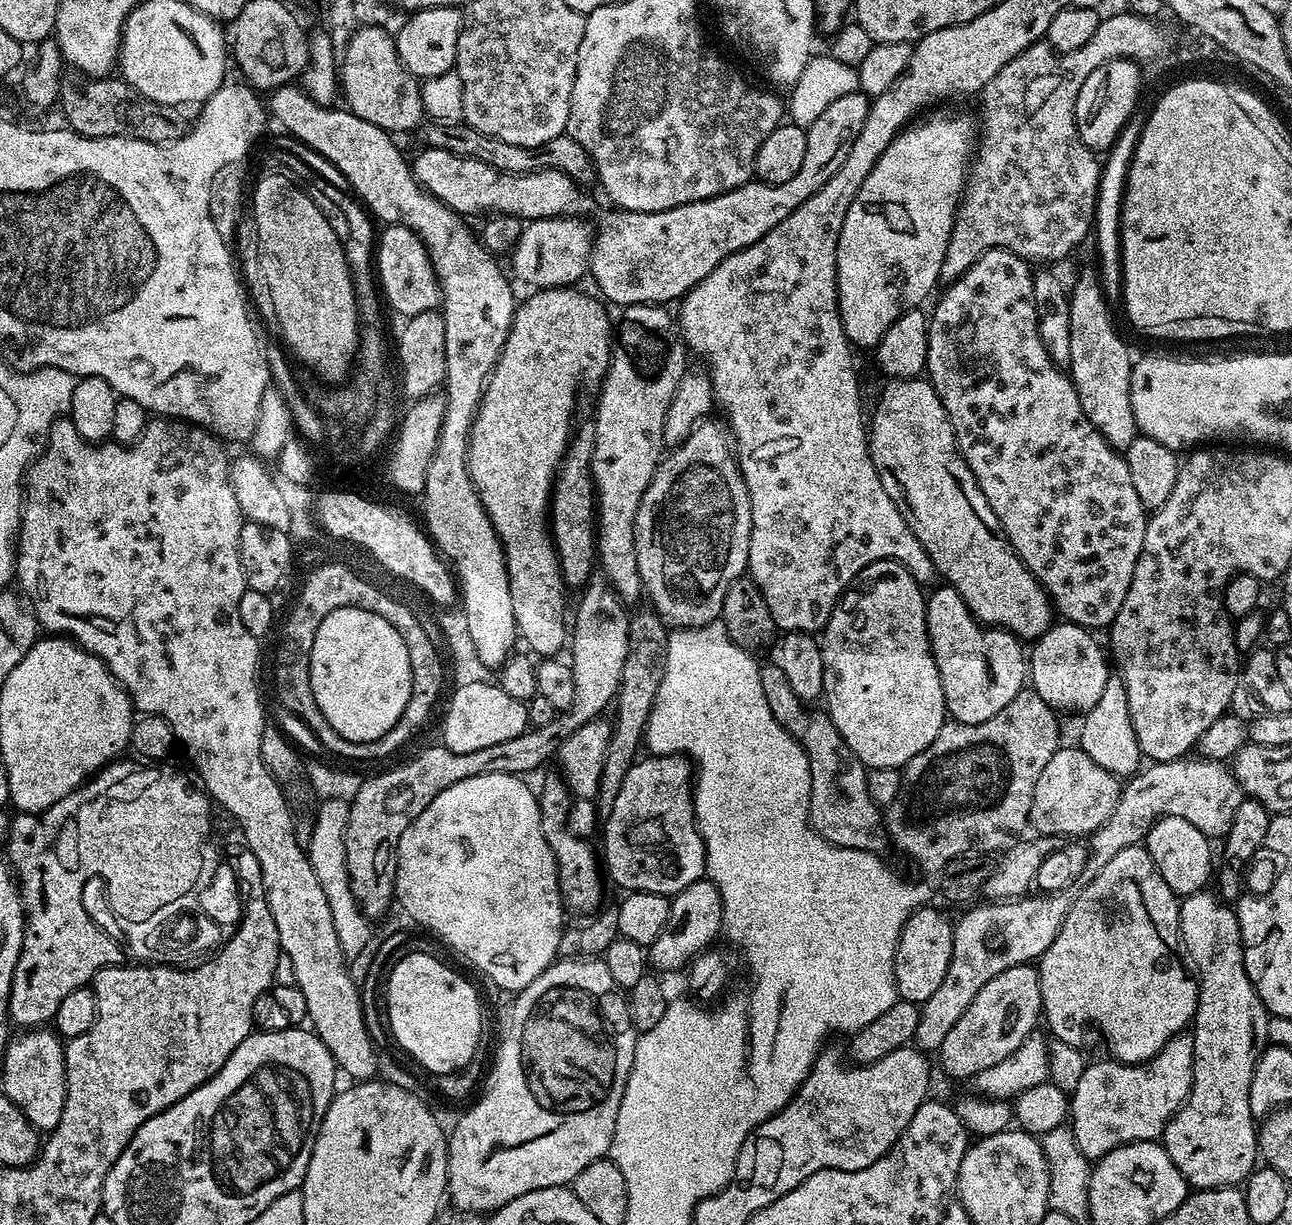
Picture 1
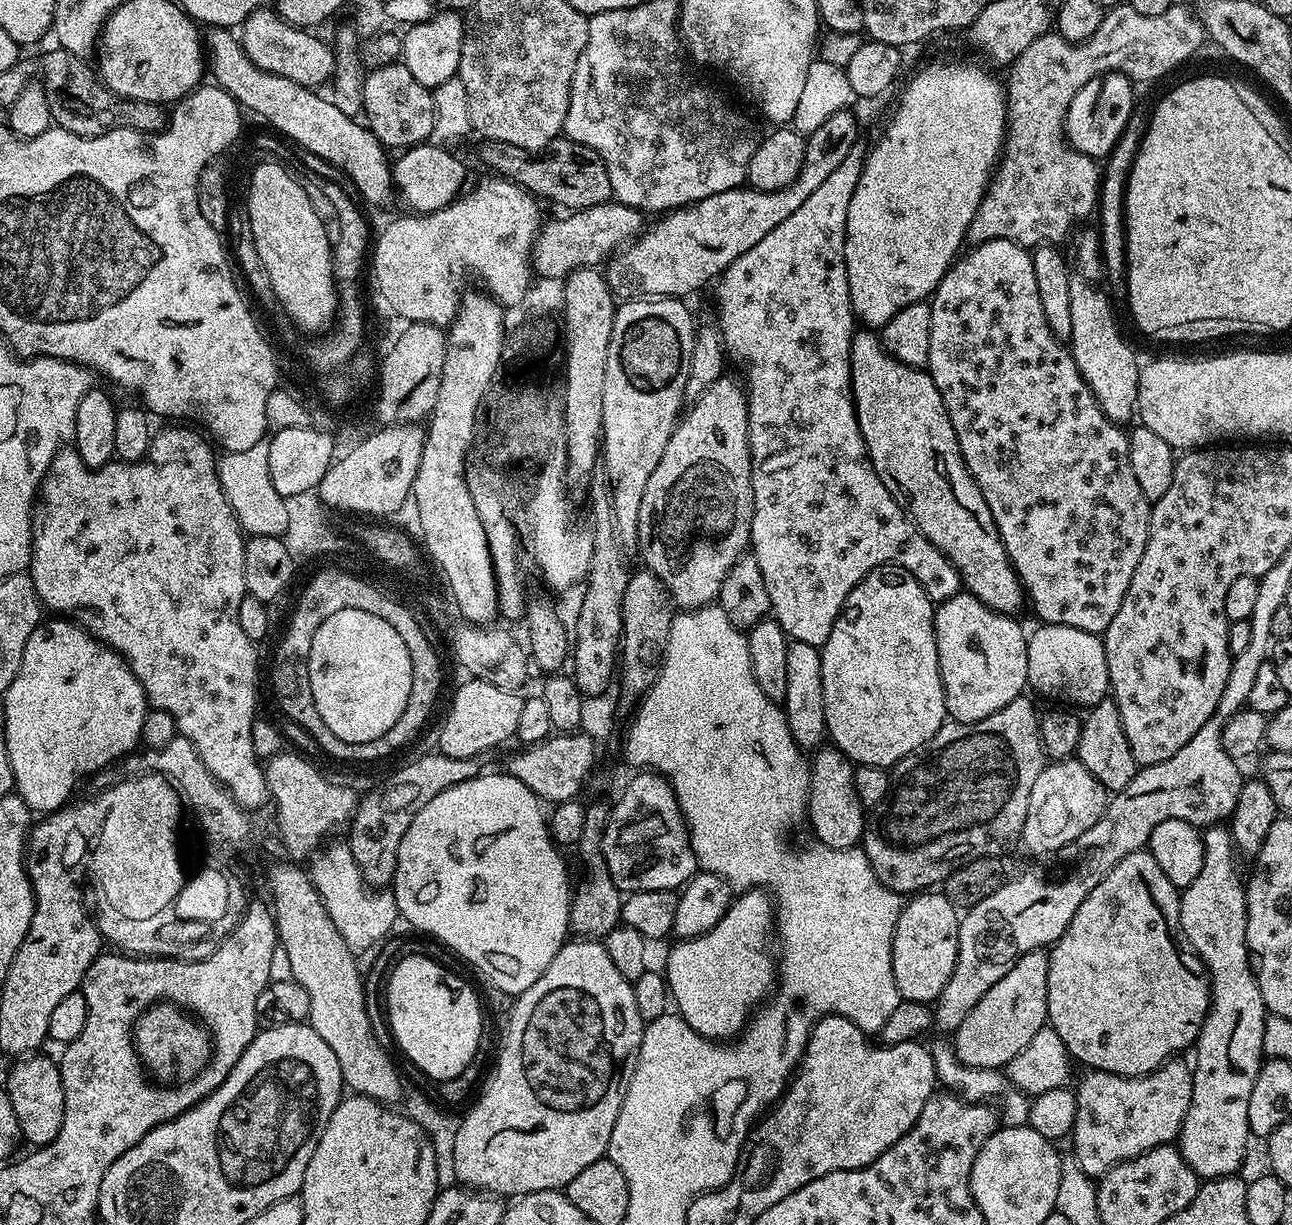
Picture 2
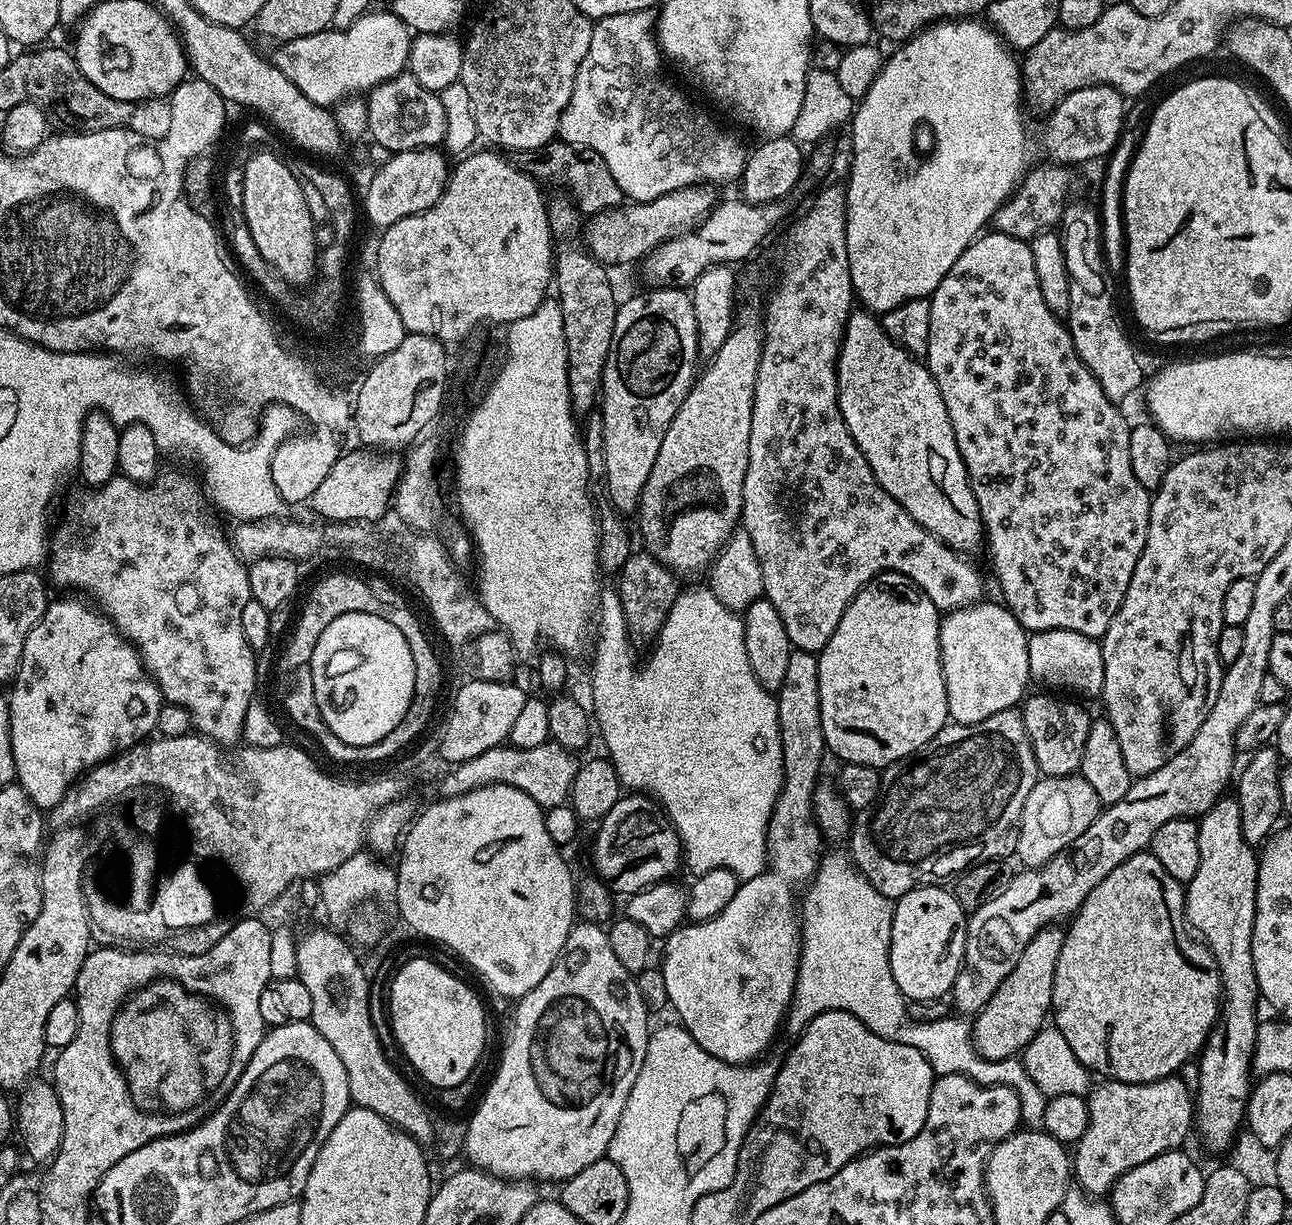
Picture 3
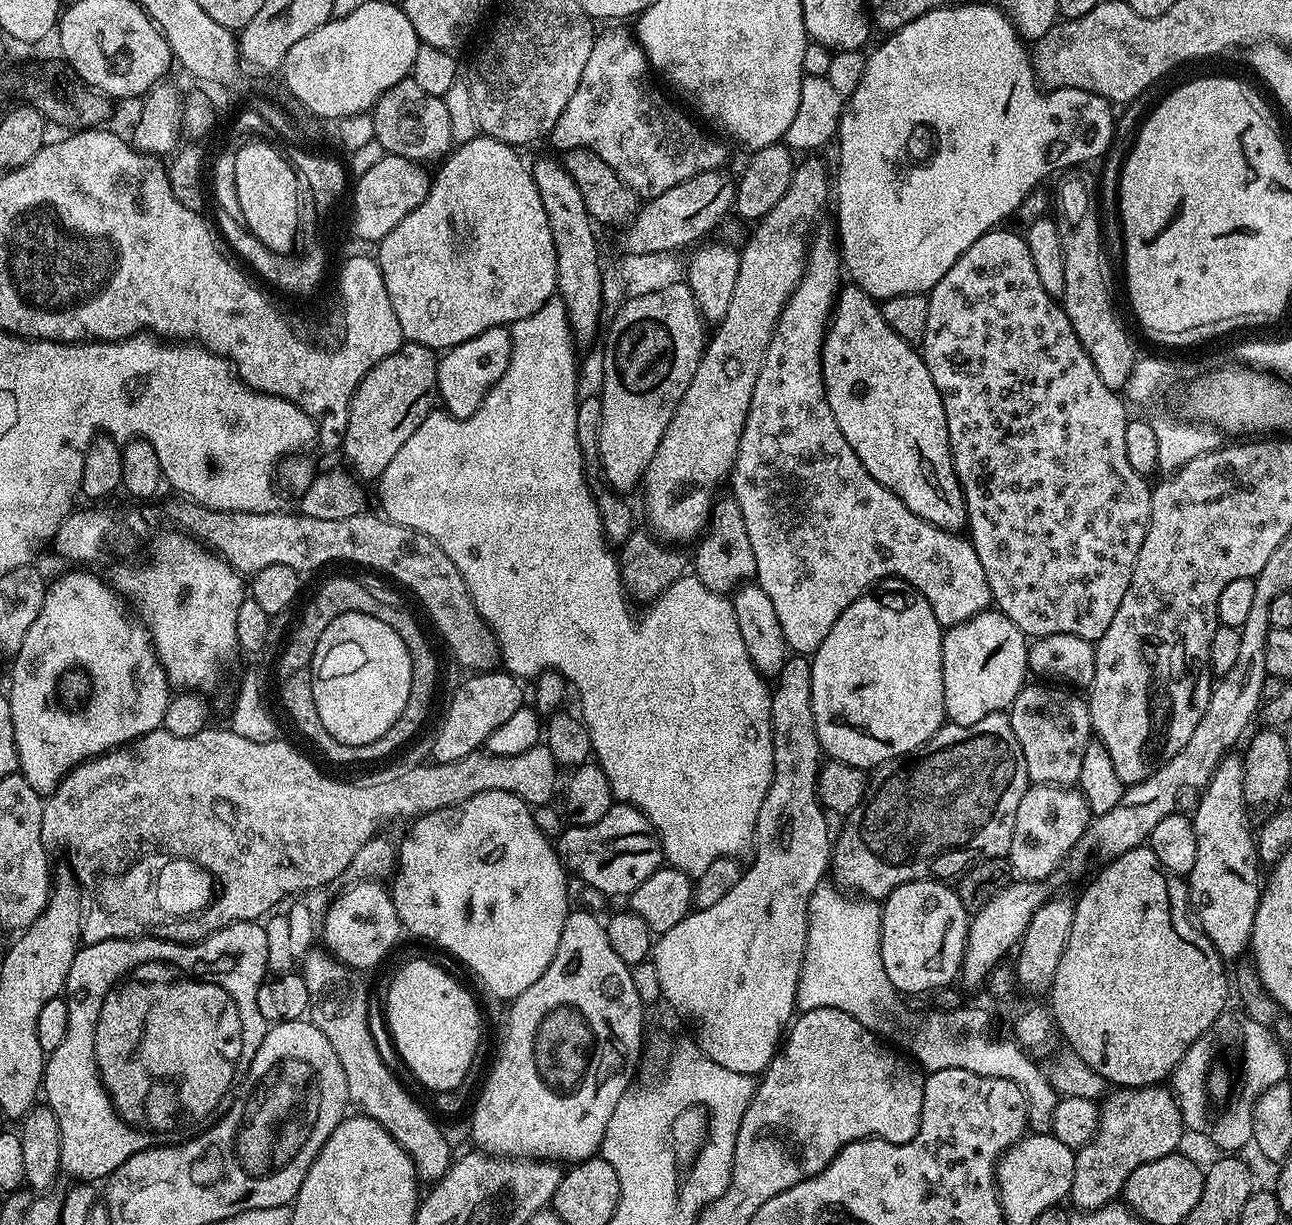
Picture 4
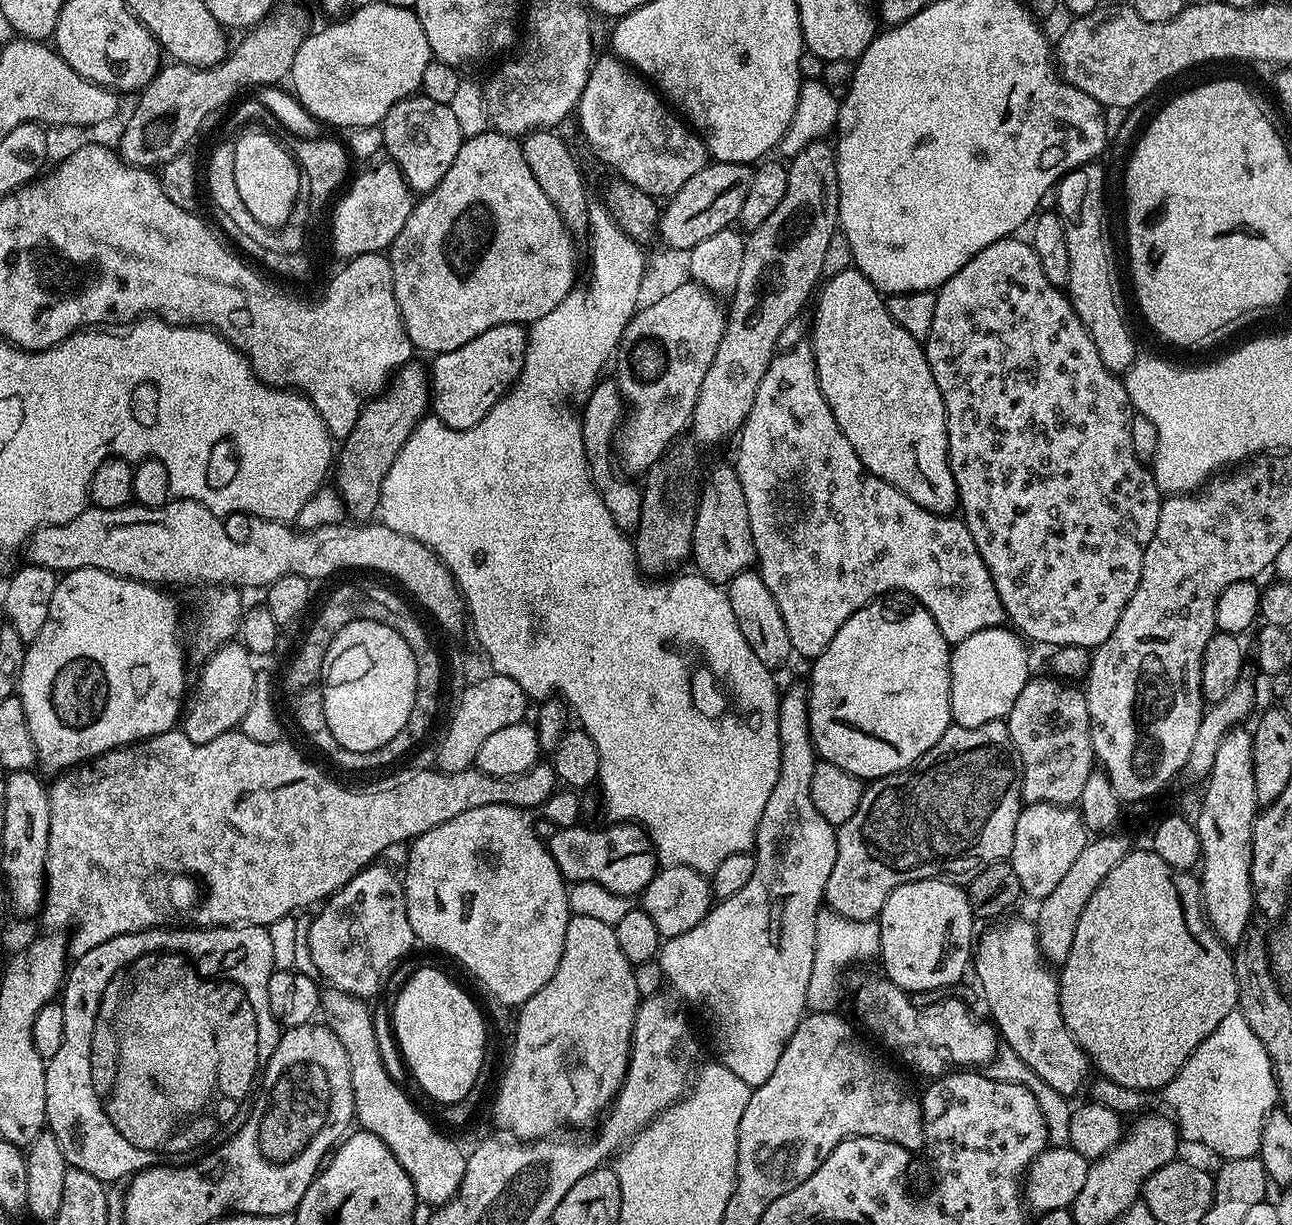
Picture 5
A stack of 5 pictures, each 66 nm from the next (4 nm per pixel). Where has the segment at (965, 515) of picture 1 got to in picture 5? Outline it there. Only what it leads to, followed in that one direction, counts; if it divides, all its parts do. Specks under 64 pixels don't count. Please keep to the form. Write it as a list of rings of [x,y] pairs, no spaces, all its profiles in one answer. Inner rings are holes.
[[[847,267],[842,269],[841,272],[834,273],[829,280],[827,277],[819,285],[818,295],[815,297],[815,300],[817,299],[816,313],[812,316],[810,347],[812,357],[816,363],[816,377],[820,383],[822,394],[826,398],[826,402],[830,406],[842,434],[846,434],[850,446],[856,451],[858,458],[864,463],[864,467],[869,472],[873,472],[878,478],[885,480],[886,483],[894,485],[899,492],[909,496],[919,508],[927,508],[929,511],[935,512],[951,511],[952,508],[957,507],[958,497],[954,474],[948,465],[948,431],[946,430],[948,419],[944,417],[944,399],[934,382],[934,374],[928,365],[928,357],[924,355],[921,341],[915,340],[910,334],[906,334],[906,330],[902,330],[902,326],[898,326],[898,322],[894,322],[894,318],[890,318],[888,305],[882,293],[865,276],[857,272],[855,267]]]

